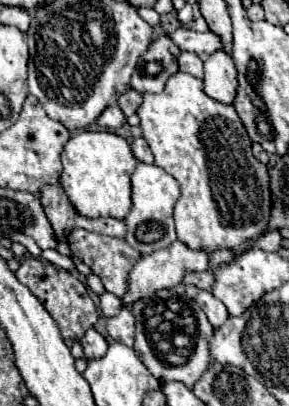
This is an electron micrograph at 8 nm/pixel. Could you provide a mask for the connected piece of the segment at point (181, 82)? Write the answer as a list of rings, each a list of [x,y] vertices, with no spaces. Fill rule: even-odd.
[[[177,72],[173,74],[161,94],[143,94],[143,102],[137,110],[141,118],[143,138],[149,142],[155,164],[169,172],[181,186],[181,198],[175,204],[173,218],[177,228],[177,238],[183,240],[189,248],[239,248],[247,240],[261,236],[271,218],[271,188],[269,188],[269,170],[251,154],[251,140],[243,128],[235,108],[231,104],[219,104],[203,92],[203,82],[191,74]],[[221,172],[221,212],[217,200],[213,198],[211,176]]]

